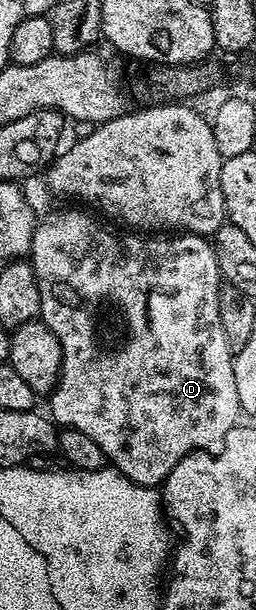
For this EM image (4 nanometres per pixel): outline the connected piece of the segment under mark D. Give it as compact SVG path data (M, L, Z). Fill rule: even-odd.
M54 209L43 214L34 228L34 240L28 256L28 262L34 268L36 281L40 285L41 322L46 323L52 333L56 333L62 346L62 375L57 387L48 396L49 414L53 422L63 428L71 427L80 429L80 433L88 433L88 437L100 445L107 460L124 477L145 487L157 488L185 455L191 455L193 451L222 451L228 433L240 423L234 357L228 345L228 337L224 337L224 325L220 325L220 289L224 280L218 271L213 242L207 236L174 233L169 237L147 237L142 233L126 233L130 235L122 235L117 239L114 235L102 232L93 214L82 211Z

